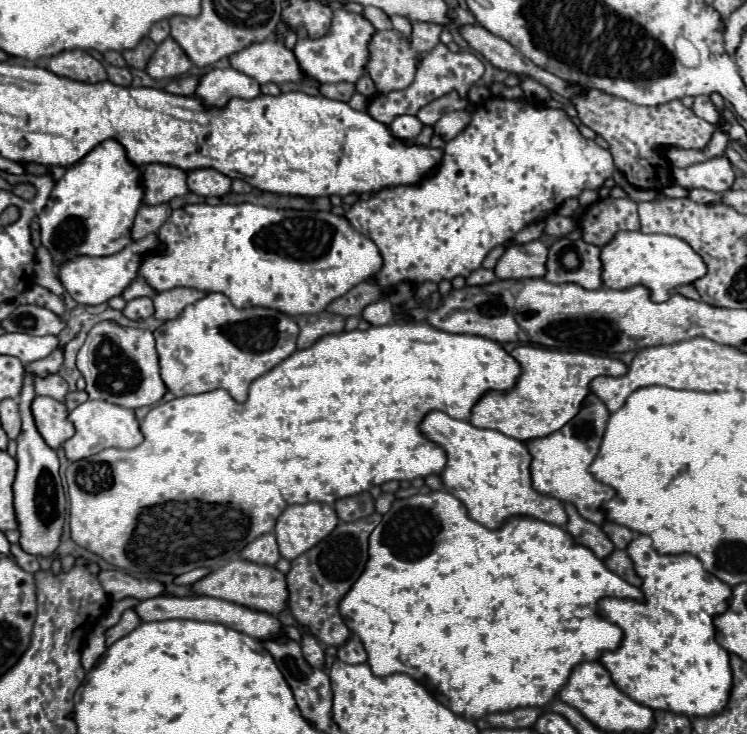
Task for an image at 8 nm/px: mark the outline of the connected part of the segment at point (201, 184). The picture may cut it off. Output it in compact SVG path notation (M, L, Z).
M194 169L188 173L188 191L202 197L222 197L230 191L230 179L216 169Z

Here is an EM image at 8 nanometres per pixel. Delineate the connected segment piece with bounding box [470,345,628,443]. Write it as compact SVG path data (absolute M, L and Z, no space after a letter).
M522 345L512 351L512 357L522 367L522 375L516 381L516 387L510 393L486 393L474 405L470 423L482 429L500 431L522 443L548 437L560 431L568 421L572 421L580 413L584 399L590 395L592 379L600 375L622 377L628 371L628 367L620 359L590 355L584 351L560 351Z

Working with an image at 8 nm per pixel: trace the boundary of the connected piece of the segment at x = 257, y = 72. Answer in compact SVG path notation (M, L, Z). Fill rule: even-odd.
M266 39L262 43L254 43L246 47L244 51L230 57L230 65L248 77L256 79L260 85L264 83L300 83L308 81L308 77L302 73L294 53L284 47L280 41Z

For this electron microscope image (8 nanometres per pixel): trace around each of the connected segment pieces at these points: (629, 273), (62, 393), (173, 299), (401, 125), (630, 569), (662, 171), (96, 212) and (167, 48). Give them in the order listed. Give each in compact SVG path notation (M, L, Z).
M620 231L612 237L608 245L602 247L602 281L610 289L628 289L628 287L648 287L650 289L650 299L656 303L664 303L670 299L670 295L676 291L680 285L692 285L696 279L702 279L708 273L708 267L704 259L682 239L670 237L670 235L646 235L642 231Z
M50 375L46 379L34 377L34 387L36 387L36 395L48 395L58 401L64 401L68 395L68 383L58 375Z
M176 287L170 291L162 291L154 297L154 317L162 319L162 321L170 321L176 319L180 315L180 311L184 311L186 305L192 305L196 301L200 301L206 293L198 291L198 289L186 289L186 287Z
M400 115L392 121L390 131L396 139L400 139L404 143L412 143L418 137L418 133L422 131L422 123L412 115Z
M620 549L614 551L604 563L606 563L606 567L608 567L612 573L620 575L624 581L632 583L634 587L640 587L640 585L642 585L642 579L636 575L634 565L632 565L632 561L630 561L630 557L628 557L626 551L620 551Z
M584 89L584 95L574 95L570 99L574 109L578 111L578 119L590 127L594 133L602 135L610 145L610 153L614 157L616 169L624 175L624 179L638 189L654 189L662 191L672 185L674 179L670 175L670 161L662 155L664 149L704 149L714 135L714 125L696 117L682 101L670 101L658 107L640 107L626 99L608 95L596 89Z
M106 139L104 143L96 145L82 161L66 169L64 177L54 185L44 211L38 215L42 245L50 251L54 267L60 267L62 263L80 255L104 257L122 251L130 243L130 227L140 205L142 205L140 169L136 169L126 159L124 147L114 139Z
M168 37L158 45L152 59L146 65L146 73L160 81L160 79L174 79L180 77L192 67L186 53L180 49L180 45Z

